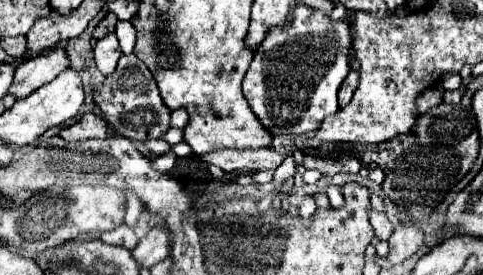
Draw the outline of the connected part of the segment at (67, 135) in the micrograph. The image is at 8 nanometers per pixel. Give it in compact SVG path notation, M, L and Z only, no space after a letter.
M85 113L75 125L61 129L59 137L67 143L77 143L93 137L107 137L107 123L95 113Z

